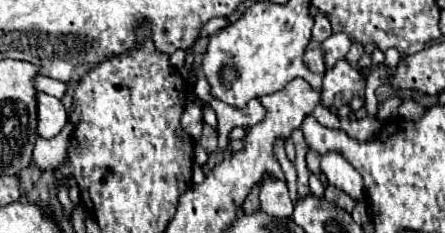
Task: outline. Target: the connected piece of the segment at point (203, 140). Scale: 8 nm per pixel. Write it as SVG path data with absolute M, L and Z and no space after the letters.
M204 123L204 133L202 133L202 137L200 137L198 143L206 149L206 153L216 151L216 147L218 147L218 133L216 133L216 129Z

